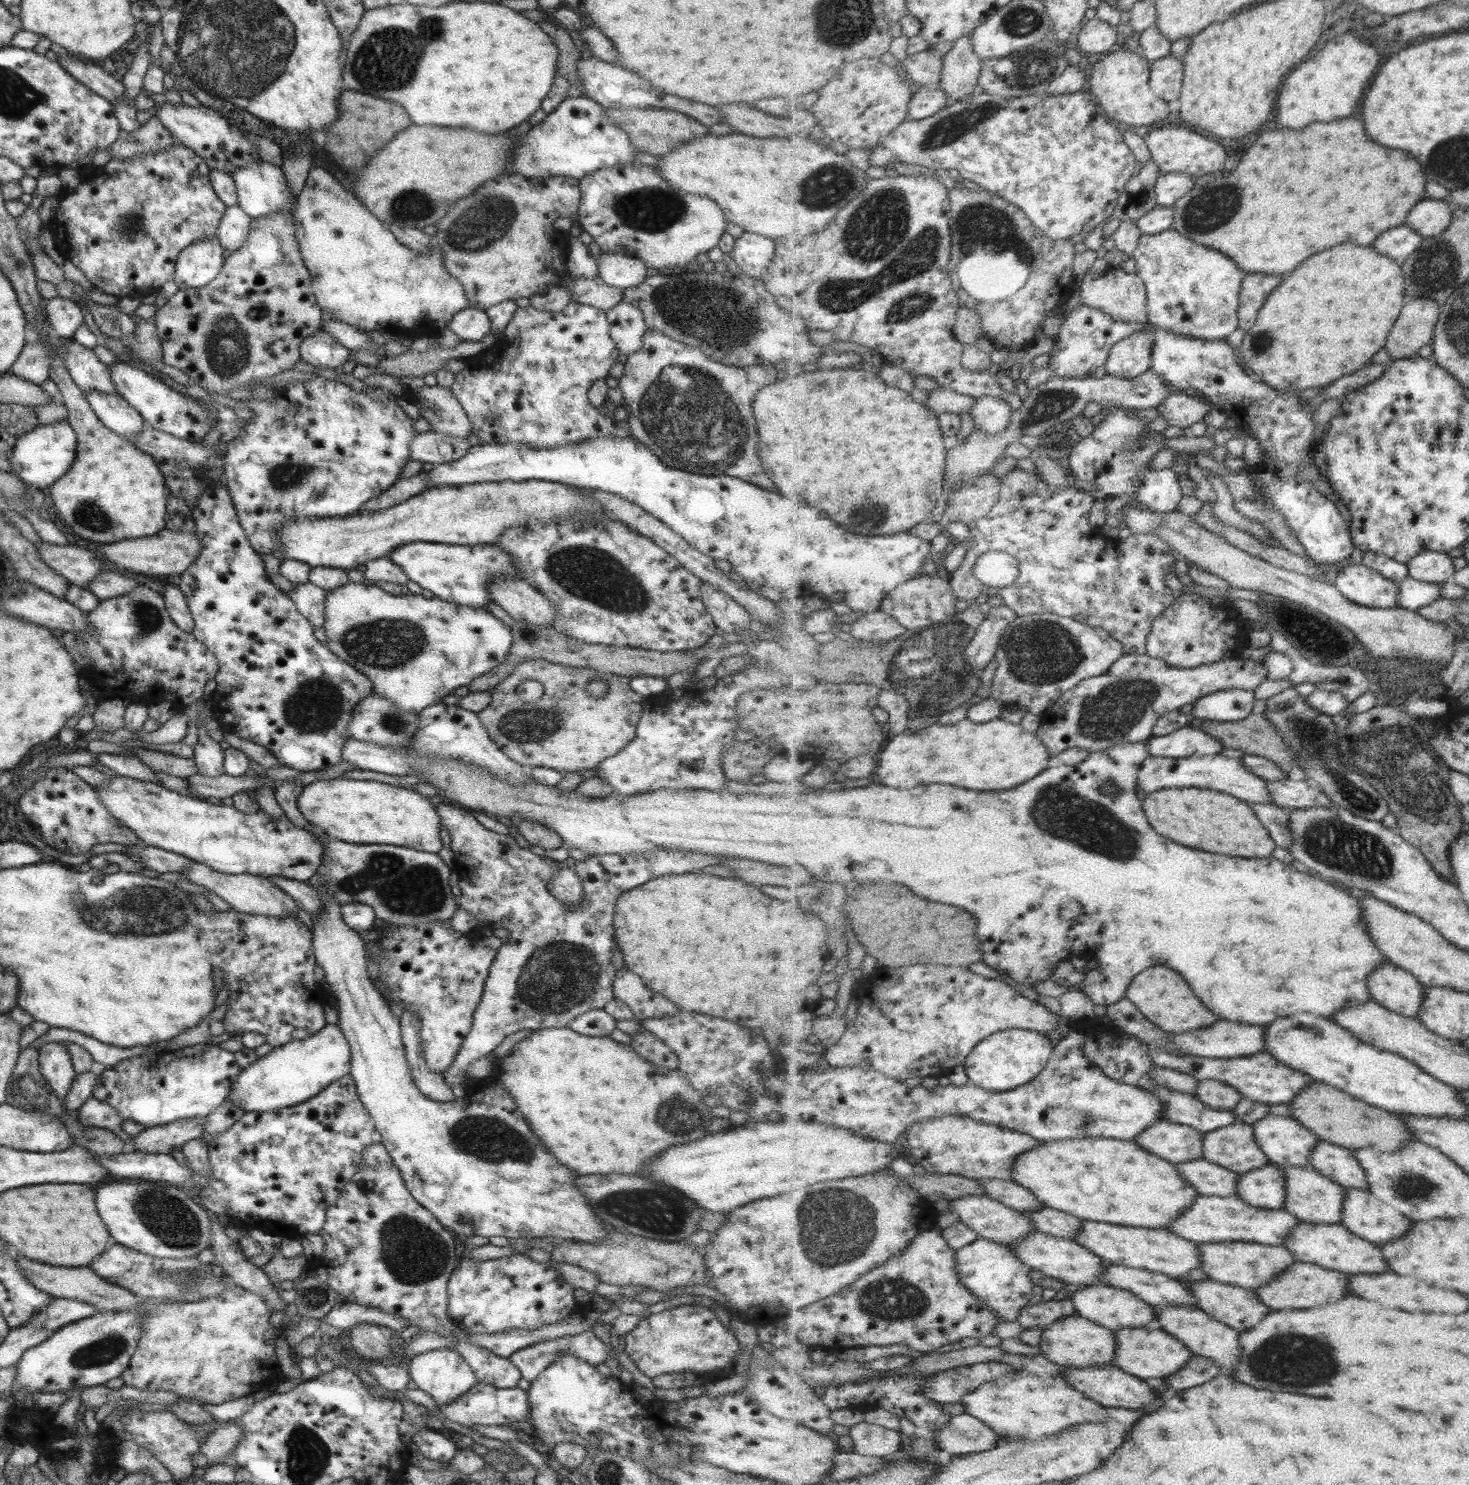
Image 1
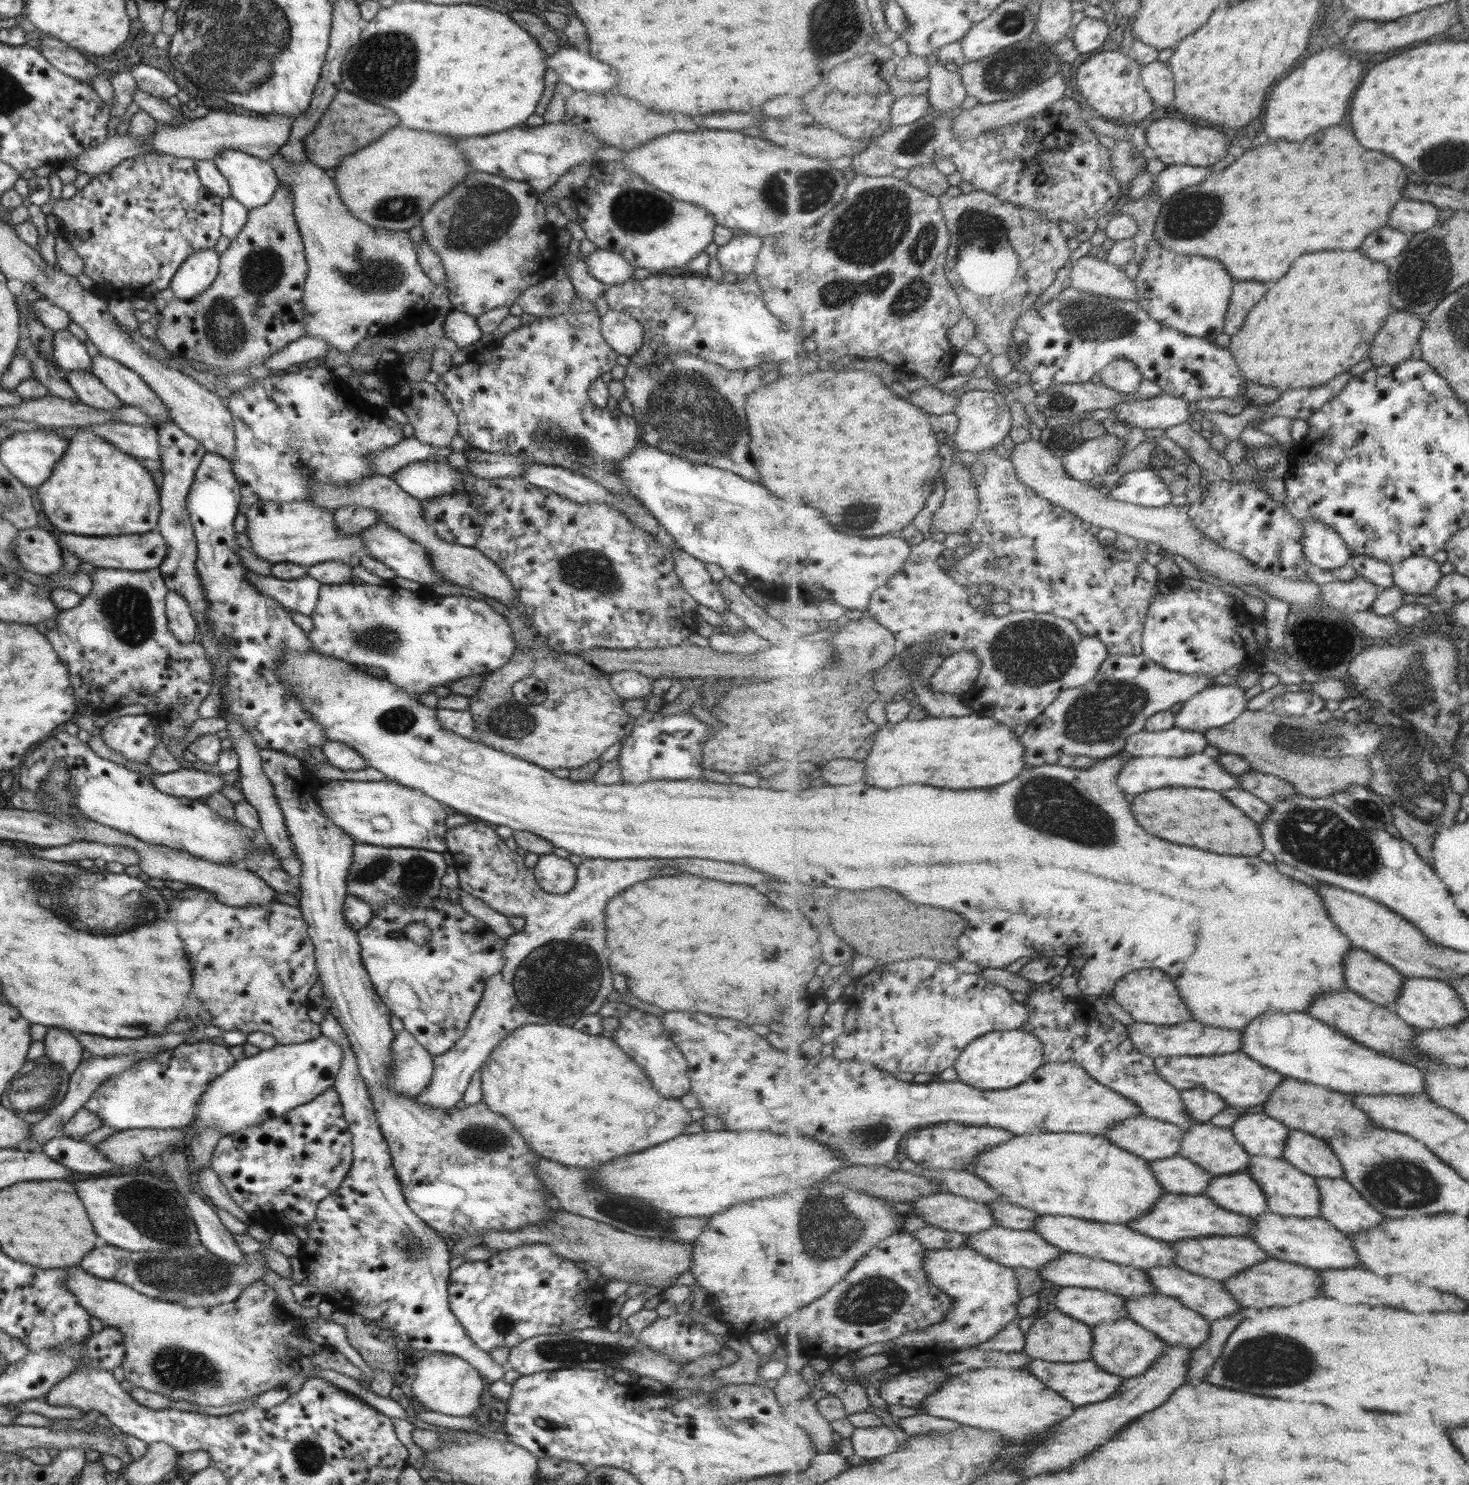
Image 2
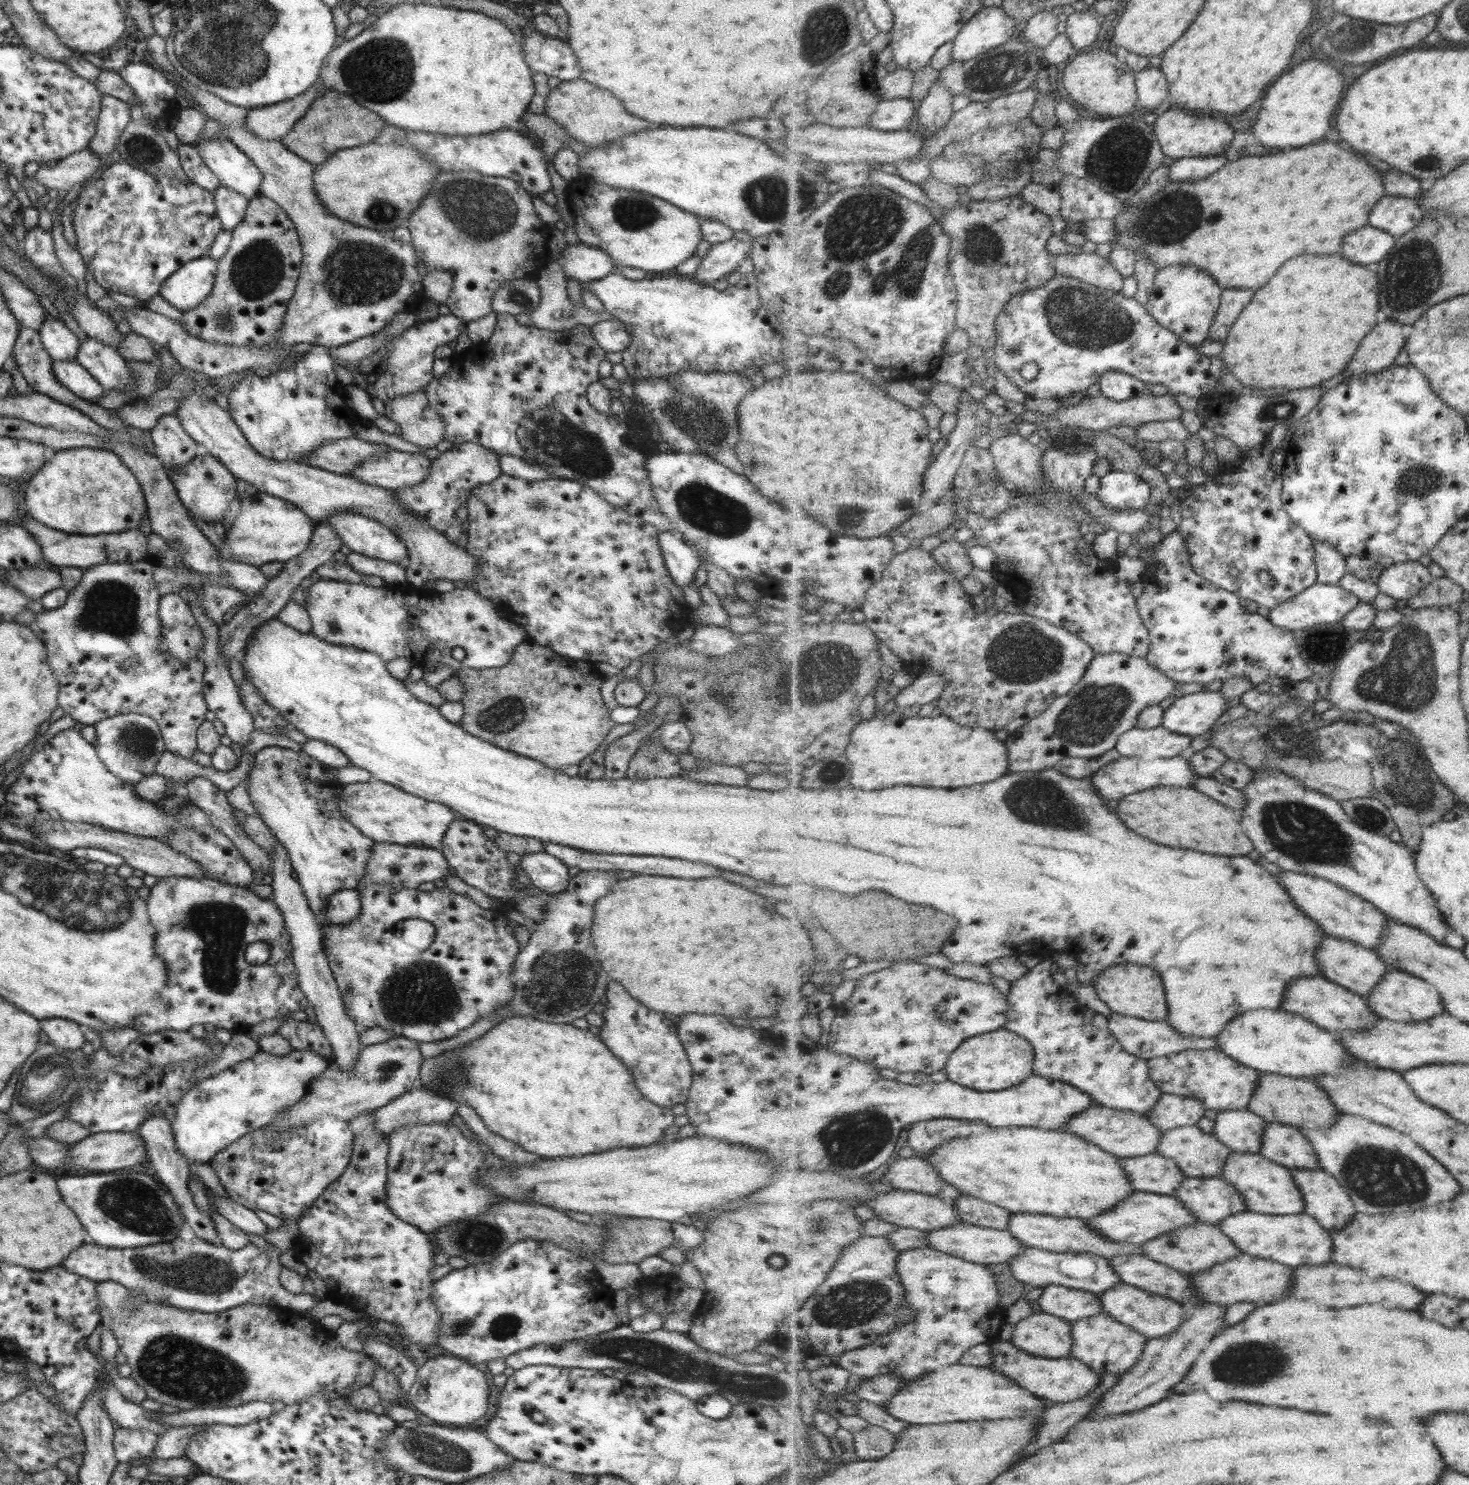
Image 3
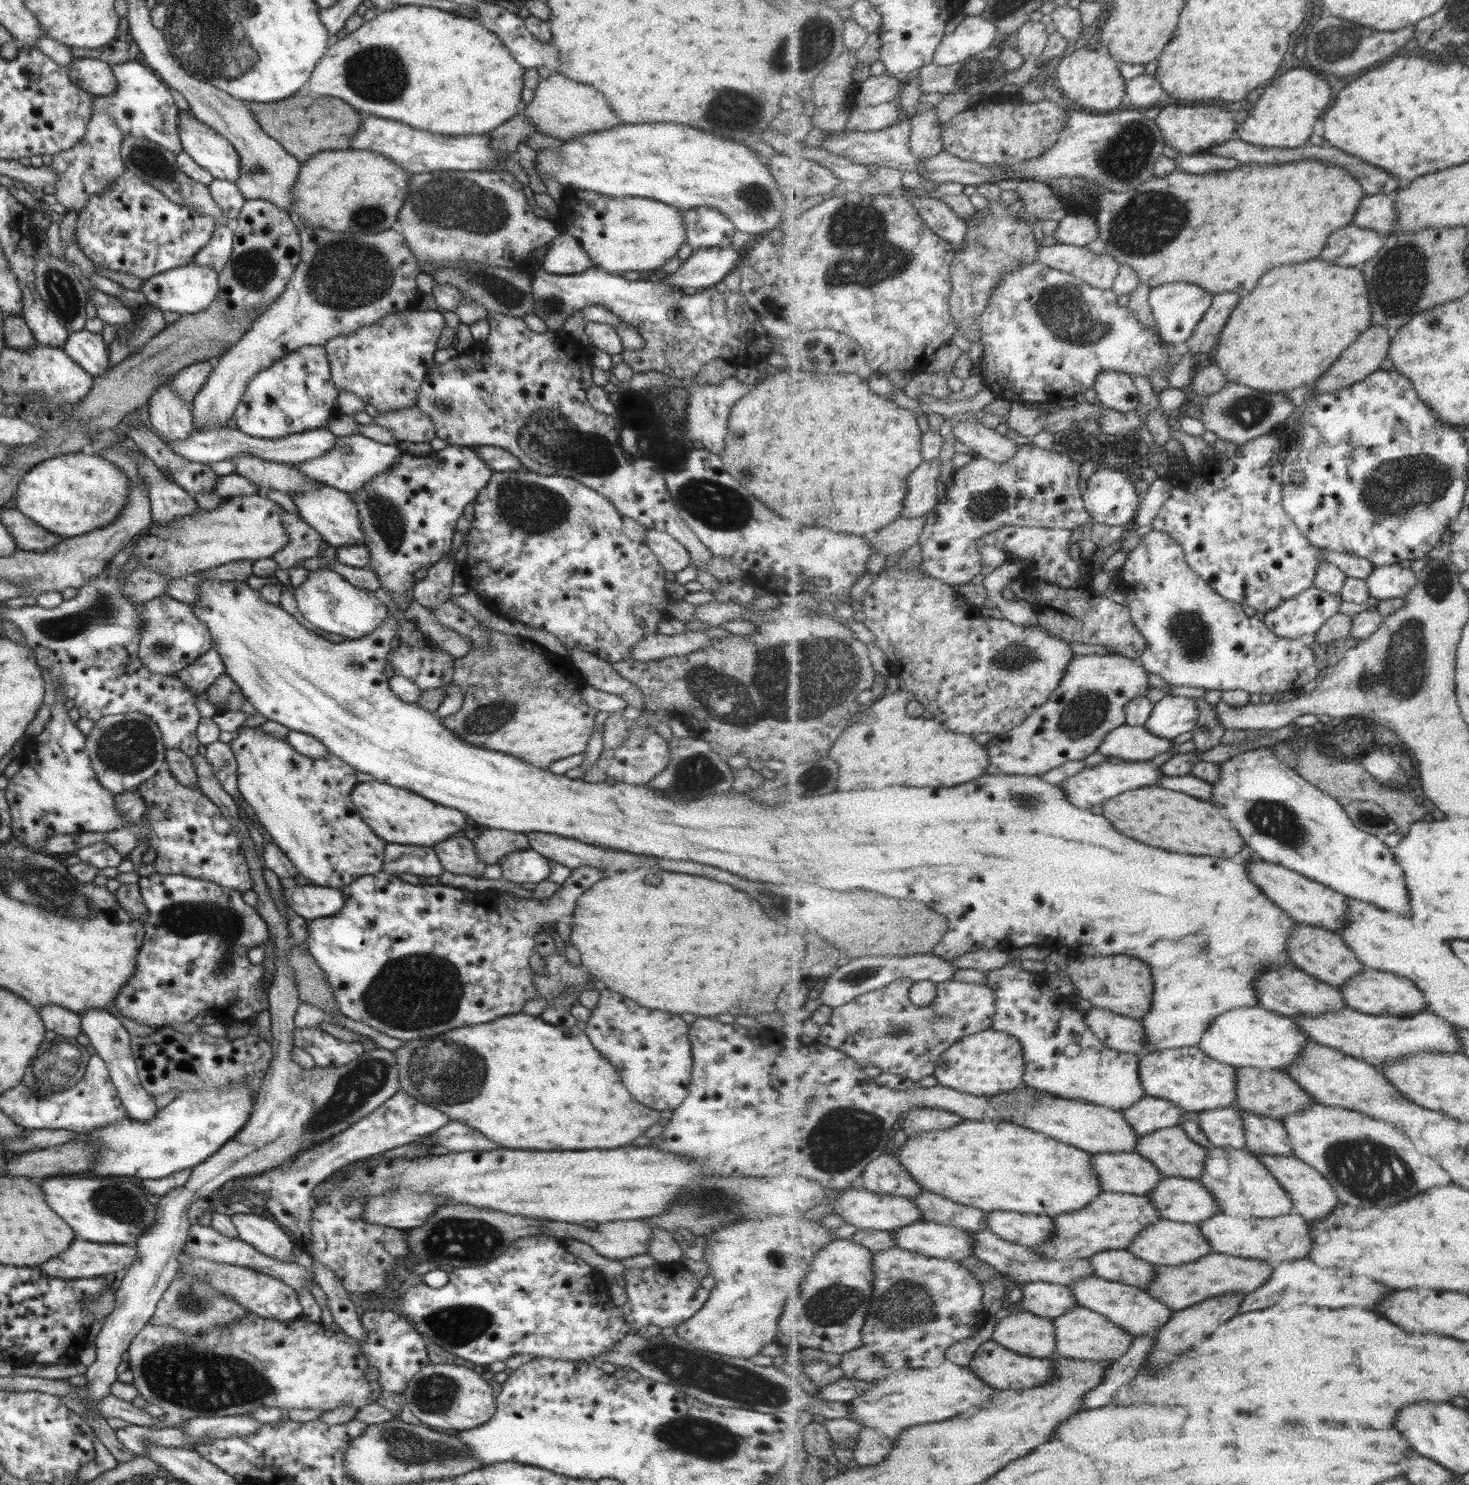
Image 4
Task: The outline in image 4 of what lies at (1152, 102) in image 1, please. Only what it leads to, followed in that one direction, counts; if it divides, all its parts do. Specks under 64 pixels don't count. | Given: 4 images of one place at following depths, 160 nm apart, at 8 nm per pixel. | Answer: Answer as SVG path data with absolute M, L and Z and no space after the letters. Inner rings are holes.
M1077 49L1070 55L1065 54L1056 68L1057 80L1055 85L1062 93L1067 96L1068 101L1076 102L1085 110L1103 110L1111 112L1115 108L1119 108L1127 96L1126 78L1122 75L1122 70L1119 68L1119 62L1115 62L1105 49Z

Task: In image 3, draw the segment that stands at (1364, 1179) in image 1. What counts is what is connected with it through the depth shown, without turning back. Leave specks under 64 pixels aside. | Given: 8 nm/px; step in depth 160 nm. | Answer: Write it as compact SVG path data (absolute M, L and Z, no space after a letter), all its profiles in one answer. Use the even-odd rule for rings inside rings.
M1267 1124L1261 1155L1290 1169L1323 1170L1307 1136L1298 1127L1288 1124Z

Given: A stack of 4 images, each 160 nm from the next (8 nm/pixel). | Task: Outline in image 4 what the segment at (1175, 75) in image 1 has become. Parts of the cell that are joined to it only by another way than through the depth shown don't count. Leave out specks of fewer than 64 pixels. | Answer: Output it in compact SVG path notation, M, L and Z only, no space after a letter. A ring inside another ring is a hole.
M1147 72L1127 81L1126 87L1130 103L1135 106L1147 106L1147 108L1158 105L1157 102L1166 92L1156 75Z

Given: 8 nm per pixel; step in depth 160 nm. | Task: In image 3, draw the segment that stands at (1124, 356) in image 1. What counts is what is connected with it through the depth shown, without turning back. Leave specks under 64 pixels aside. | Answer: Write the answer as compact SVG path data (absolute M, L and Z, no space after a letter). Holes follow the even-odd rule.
M1107 371L1102 374L1098 384L1102 394L1117 402L1147 394L1143 379L1124 372Z

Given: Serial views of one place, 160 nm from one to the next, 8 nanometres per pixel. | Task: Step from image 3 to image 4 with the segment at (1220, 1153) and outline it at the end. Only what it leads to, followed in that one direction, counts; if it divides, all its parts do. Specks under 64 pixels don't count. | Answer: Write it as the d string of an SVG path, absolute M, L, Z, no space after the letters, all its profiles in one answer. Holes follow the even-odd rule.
M1182 1126L1141 1137L1135 1151L1155 1163L1163 1177L1199 1179L1206 1172L1210 1150L1195 1143Z

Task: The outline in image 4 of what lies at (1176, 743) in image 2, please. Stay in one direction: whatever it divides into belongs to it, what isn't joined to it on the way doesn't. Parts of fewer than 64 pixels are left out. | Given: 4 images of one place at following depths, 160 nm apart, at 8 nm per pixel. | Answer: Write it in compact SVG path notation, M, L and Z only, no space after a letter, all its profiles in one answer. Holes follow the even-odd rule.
M1119 726L1106 736L1096 750L1105 757L1118 756L1125 762L1147 761L1175 748L1172 739L1153 734L1146 726Z

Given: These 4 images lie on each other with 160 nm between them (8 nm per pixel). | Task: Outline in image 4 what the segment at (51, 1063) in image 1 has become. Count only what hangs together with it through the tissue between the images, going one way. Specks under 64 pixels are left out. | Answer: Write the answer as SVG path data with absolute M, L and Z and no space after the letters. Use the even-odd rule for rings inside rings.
M47 1004L39 1008L39 1018L43 1020L45 1030L65 1037L76 1037L81 1033L80 1015L72 1010L65 1010L55 1004Z

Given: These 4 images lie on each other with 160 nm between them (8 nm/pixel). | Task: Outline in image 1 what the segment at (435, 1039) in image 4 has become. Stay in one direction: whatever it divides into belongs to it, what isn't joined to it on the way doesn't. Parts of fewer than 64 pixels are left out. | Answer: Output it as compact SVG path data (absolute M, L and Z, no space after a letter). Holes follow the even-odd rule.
M566 1026L532 1030L526 1038L512 1046L508 1054L501 1060L498 1071L496 1087L502 1088L508 1094L508 1097L514 1102L515 1109L523 1115L529 1130L541 1140L541 1144L549 1150L549 1154L559 1160L559 1164L563 1164L579 1174L611 1174L611 1172L629 1174L629 1172L635 1172L641 1168L641 1156L643 1156L643 1162L647 1162L651 1156L659 1154L659 1150L663 1150L667 1146L685 1144L685 1142L692 1142L707 1136L708 1132L702 1126L713 1118L710 1113L711 1108L700 1101L704 1096L693 1090L689 1081L676 1068L664 1071L643 1060L630 1045L617 1043L608 1036L583 1036L569 1030Z

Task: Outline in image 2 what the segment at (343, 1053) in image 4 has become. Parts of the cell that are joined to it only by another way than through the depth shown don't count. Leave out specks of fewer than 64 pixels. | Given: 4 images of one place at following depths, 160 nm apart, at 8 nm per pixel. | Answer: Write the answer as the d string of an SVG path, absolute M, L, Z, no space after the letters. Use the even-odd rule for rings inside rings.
M190 887L177 891L172 900L169 899L166 903L167 916L173 920L176 926L178 937L182 942L184 957L188 960L191 971L190 989L186 994L186 999L184 1000L183 1006L179 1009L175 1020L179 1020L179 1022L181 1022L181 1020L194 1022L200 1025L200 1027L215 1026L215 1028L219 1028L222 1032L238 1030L245 1034L263 1033L272 1036L276 1040L277 1045L299 1044L313 1040L320 1035L319 1025L309 1021L309 1017L307 1017L306 1013L311 1007L310 1001L307 999L307 992L309 992L309 988L315 984L315 980L318 979L318 974L314 965L313 945L307 934L308 926L303 920L298 908L279 903L279 901L269 901L266 902L267 904L263 904L263 906L233 908L233 906L219 904L220 902L215 900L214 894L199 887Z

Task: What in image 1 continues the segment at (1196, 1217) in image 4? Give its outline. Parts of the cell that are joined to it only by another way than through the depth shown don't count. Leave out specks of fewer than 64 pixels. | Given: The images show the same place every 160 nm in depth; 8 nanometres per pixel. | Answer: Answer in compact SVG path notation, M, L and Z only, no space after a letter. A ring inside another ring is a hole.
M1271 1163L1243 1173L1237 1194L1251 1206L1269 1210L1284 1208L1287 1198L1287 1177L1280 1165Z

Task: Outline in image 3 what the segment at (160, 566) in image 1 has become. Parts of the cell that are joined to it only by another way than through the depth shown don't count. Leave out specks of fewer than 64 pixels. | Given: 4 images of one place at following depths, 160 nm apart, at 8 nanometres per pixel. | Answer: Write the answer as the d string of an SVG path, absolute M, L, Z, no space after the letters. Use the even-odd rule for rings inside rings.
M29 517L22 518L21 528L26 530L36 544L44 561L55 567L75 567L82 570L88 566L105 563L130 563L147 558L145 545L147 534L140 533L137 528L111 534L96 534L91 536L65 534L53 530Z

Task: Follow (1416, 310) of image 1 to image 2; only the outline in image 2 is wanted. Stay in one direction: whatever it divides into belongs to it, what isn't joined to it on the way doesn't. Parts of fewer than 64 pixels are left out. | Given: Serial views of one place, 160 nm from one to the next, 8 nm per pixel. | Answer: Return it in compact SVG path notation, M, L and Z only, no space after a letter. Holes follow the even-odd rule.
M1405 310L1393 312L1368 354L1373 366L1396 365L1411 359L1411 354L1419 347L1424 326L1424 318L1418 314Z

